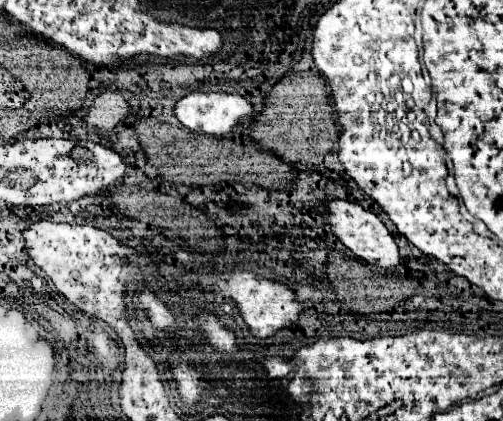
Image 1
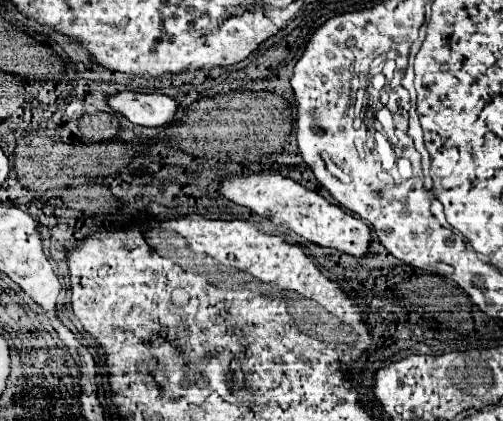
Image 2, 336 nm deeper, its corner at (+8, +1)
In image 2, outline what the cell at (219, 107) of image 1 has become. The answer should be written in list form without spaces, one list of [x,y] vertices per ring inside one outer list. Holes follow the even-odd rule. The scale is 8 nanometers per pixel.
[[[122,91],[106,97],[106,103],[114,113],[126,117],[134,125],[144,125],[144,127],[168,125],[178,109],[174,99],[160,93]]]

